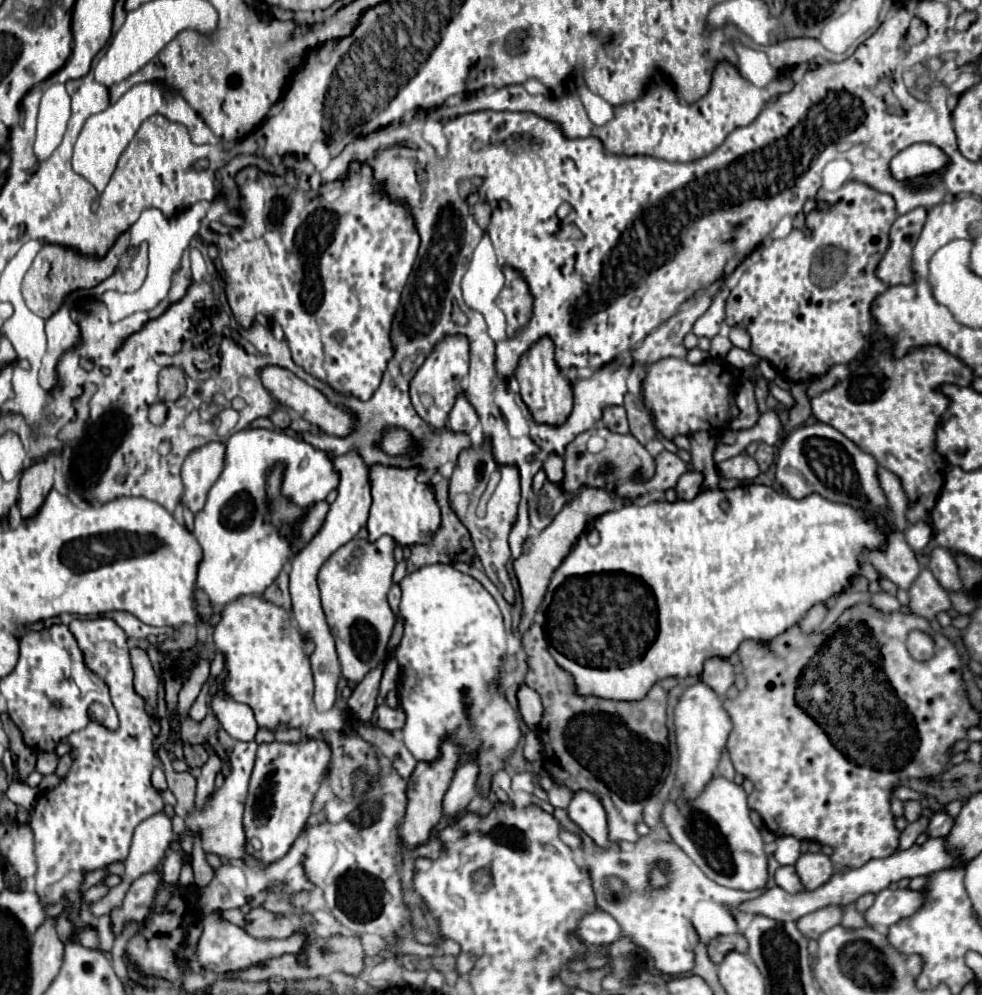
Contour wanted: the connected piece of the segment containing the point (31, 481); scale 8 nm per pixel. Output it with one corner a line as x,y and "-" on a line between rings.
53,457
23,471
19,483
19,511
23,519
35,517
53,487

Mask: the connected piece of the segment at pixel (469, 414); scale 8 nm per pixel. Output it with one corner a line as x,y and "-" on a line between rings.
459,395
459,399
455,401
453,409
451,409
451,415
449,415
449,423
447,427
453,431
453,433
469,433
475,425
477,425
477,415
475,415
475,409
467,403
467,397
465,395

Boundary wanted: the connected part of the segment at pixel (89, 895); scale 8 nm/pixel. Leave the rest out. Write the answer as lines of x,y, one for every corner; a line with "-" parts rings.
95,885
84,893
84,899
88,903
94,903
95,901
102,899
108,892
108,887
104,885

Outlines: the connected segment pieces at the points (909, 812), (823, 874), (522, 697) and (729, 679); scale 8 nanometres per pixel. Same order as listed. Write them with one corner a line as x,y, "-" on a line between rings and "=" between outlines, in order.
907,801
907,803
905,803
905,819
907,819
909,823
917,821
921,815
923,815
923,807
921,807
919,801
=
803,853
797,859
795,869
797,869
797,873
799,873
799,877
801,877
807,891
827,883
827,879
835,871
831,859
827,855
823,855
823,853
=
523,685
517,691
517,699
519,699
519,711
525,725
529,729
535,729
537,727
537,693
531,687
=
707,659
705,669
701,673
701,681
711,687
717,695
725,695
725,691
733,685
733,665
723,659

